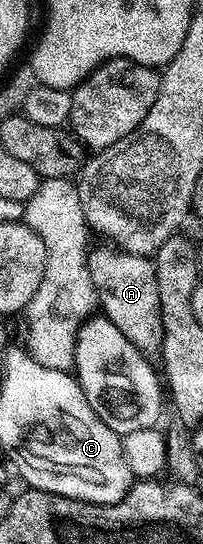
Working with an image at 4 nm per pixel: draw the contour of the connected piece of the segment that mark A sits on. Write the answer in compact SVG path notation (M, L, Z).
M108 242L89 247L88 269L90 282L94 282L99 311L114 322L143 356L159 357L162 346L162 318L158 302L158 274L149 257L135 256Z

